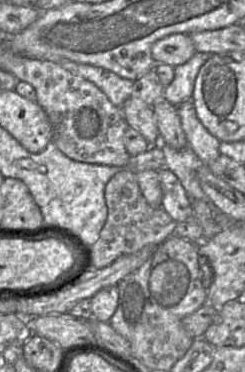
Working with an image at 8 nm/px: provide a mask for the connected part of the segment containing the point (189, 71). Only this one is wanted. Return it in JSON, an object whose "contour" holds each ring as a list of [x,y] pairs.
{"contour":[[[196,52],[186,63],[176,66],[173,80],[164,87],[163,98],[175,106],[191,100],[197,74],[213,54]]]}

